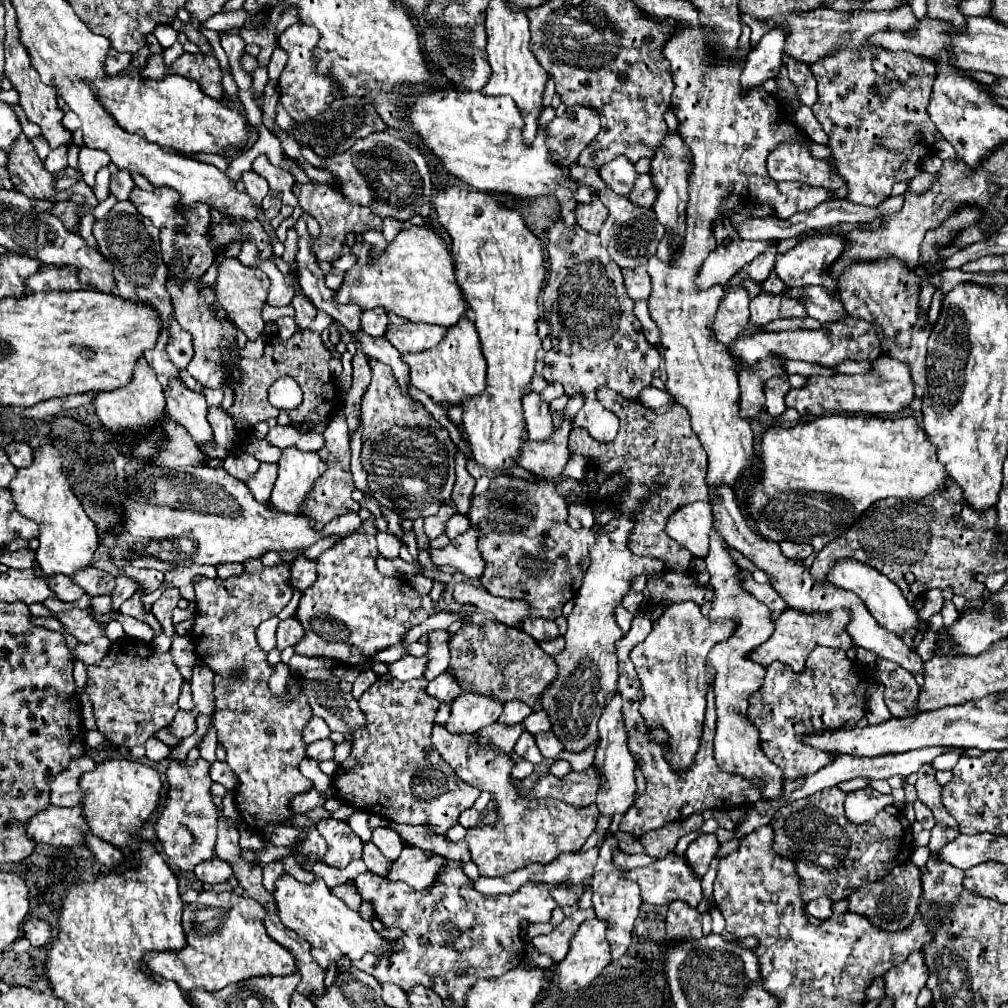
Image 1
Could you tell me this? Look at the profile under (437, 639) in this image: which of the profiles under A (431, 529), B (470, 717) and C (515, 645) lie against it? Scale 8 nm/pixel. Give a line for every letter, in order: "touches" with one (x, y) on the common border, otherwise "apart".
A: apart
B: apart
C: touches (449, 652)

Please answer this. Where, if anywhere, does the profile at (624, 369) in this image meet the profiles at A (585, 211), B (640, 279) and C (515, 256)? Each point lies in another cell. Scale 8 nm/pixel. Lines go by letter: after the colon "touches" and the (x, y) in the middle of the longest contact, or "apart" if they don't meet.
A: touches (586, 229)
B: touches (625, 286)
C: touches (544, 278)

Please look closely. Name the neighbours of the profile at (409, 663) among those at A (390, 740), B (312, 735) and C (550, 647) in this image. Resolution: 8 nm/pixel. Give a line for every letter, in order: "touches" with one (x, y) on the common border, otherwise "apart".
A: touches (404, 681)
B: apart
C: apart

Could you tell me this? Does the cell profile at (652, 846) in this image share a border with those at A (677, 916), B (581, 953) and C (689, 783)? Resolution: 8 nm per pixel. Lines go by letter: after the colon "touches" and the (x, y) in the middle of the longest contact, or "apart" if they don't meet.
A: apart
B: apart
C: touches (669, 823)

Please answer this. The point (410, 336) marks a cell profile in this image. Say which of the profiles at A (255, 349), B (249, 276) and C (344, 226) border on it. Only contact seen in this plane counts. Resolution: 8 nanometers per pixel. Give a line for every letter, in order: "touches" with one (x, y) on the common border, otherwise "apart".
A: apart
B: apart
C: apart

